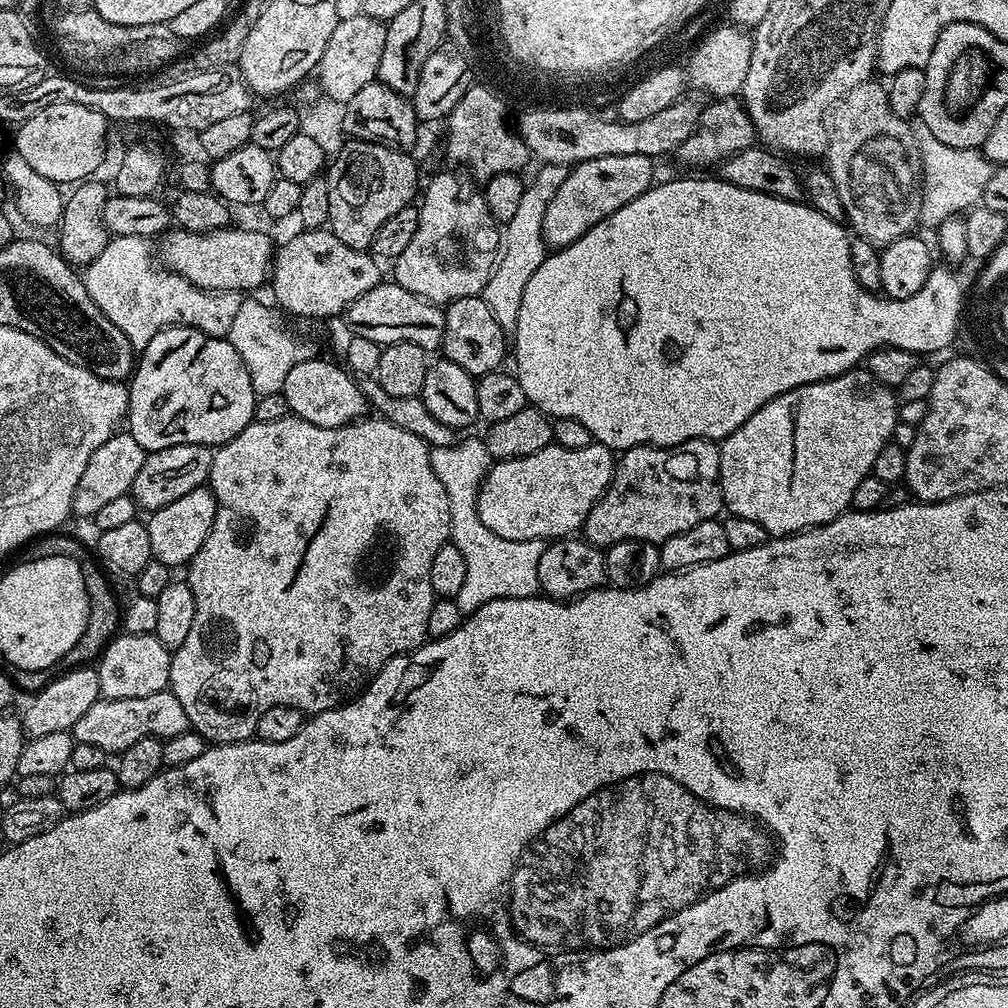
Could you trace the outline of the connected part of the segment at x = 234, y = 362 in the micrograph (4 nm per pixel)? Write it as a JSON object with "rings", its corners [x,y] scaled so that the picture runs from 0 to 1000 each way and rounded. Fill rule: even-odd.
{"rings":[[[163,325],[157,331],[153,331],[153,335],[149,335],[149,343],[142,345],[141,352],[135,358],[134,366],[127,381],[125,425],[126,428],[130,429],[133,438],[137,438],[137,442],[143,444],[144,449],[156,448],[162,444],[181,442],[182,440],[217,442],[228,438],[236,431],[240,431],[240,427],[244,427],[244,423],[250,420],[254,412],[255,396],[252,383],[248,383],[248,371],[240,360],[240,354],[236,351],[236,347],[232,347],[232,343],[226,336],[220,333],[209,333],[195,325]]]}

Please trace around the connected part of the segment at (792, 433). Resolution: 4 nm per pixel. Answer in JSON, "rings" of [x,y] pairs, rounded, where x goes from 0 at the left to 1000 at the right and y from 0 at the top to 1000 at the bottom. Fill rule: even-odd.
{"rings":[[[853,363],[822,377],[792,383],[760,399],[756,407],[744,411],[744,415],[713,441],[718,504],[725,511],[752,518],[752,522],[770,534],[821,520],[842,507],[851,478],[864,469],[867,454],[871,454],[875,442],[883,439],[890,418],[890,390],[878,381],[872,381]]]}

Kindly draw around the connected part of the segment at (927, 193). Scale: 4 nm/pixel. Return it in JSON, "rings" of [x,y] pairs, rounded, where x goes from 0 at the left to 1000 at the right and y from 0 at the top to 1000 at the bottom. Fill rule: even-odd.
{"rings":[[[912,118],[905,123],[905,132],[909,134],[909,144],[913,150],[915,186],[912,221],[928,228],[938,216],[959,211],[975,199],[978,181],[982,181],[986,164],[976,156],[972,147],[947,147],[938,145],[938,141],[931,141],[923,125]]]}

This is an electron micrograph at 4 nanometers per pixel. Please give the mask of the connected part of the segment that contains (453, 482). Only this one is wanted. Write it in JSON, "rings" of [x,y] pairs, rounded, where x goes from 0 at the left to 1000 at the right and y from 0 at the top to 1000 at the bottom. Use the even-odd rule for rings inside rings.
{"rings":[[[479,436],[459,437],[428,445],[427,462],[433,465],[435,478],[438,478],[446,498],[447,539],[452,540],[462,554],[462,577],[458,577],[458,585],[454,585],[451,594],[460,608],[467,609],[482,601],[482,597],[490,597],[494,593],[526,593],[533,590],[536,587],[534,554],[538,554],[541,537],[494,534],[490,526],[478,520],[478,514],[474,514],[472,495],[480,471],[490,457]]]}

